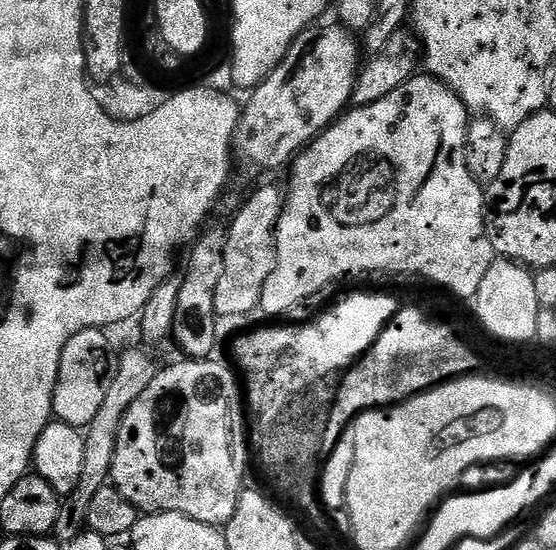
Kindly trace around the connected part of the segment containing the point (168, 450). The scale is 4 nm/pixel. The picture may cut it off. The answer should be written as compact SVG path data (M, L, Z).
M182 360L183 362L175 362L172 366L167 366L158 371L155 375L155 379L149 384L149 388L145 388L145 392L141 392L141 396L137 396L137 400L133 400L133 408L129 408L129 412L125 412L123 417L123 423L121 424L121 432L117 436L117 448L113 452L113 468L111 469L111 482L115 489L121 492L123 499L129 503L130 506L135 507L136 511L143 514L164 514L166 510L169 512L177 512L178 514L184 514L189 516L193 520L201 520L201 524L209 524L216 528L226 527L229 520L233 520L233 512L237 512L237 504L239 503L240 496L243 495L245 489L245 483L243 483L243 477L247 474L247 458L249 462L249 422L245 417L245 394L241 389L240 379L237 377L236 371L232 369L230 365L226 366L223 362L215 362L216 360Z

